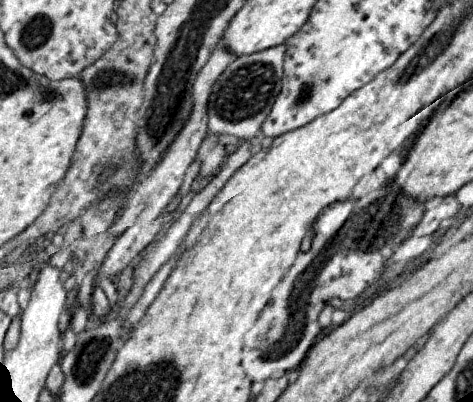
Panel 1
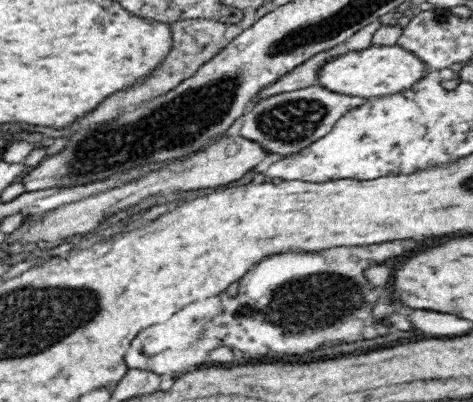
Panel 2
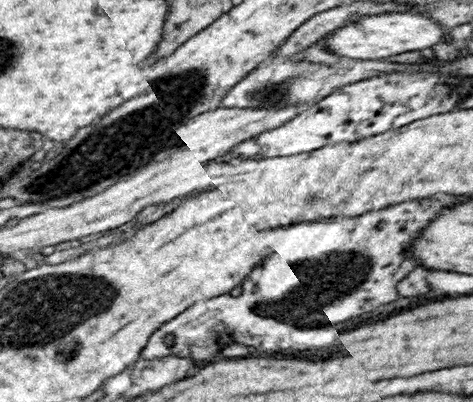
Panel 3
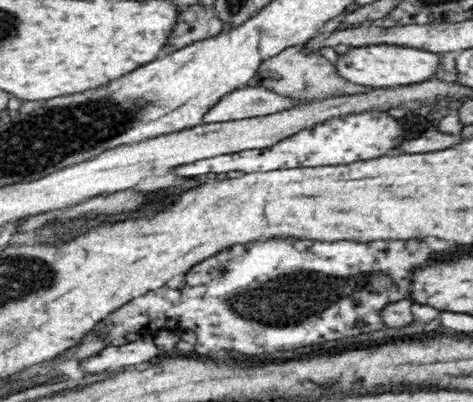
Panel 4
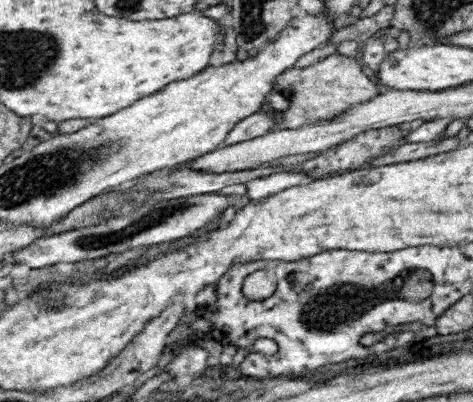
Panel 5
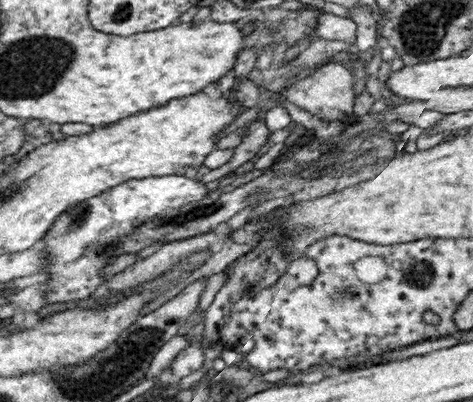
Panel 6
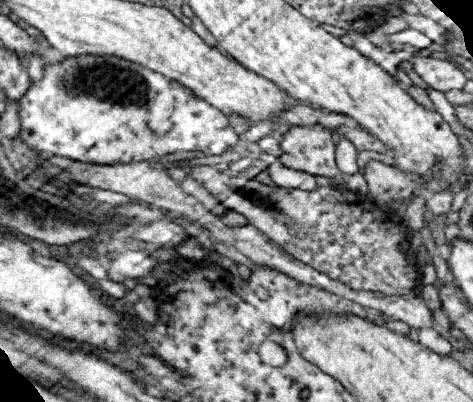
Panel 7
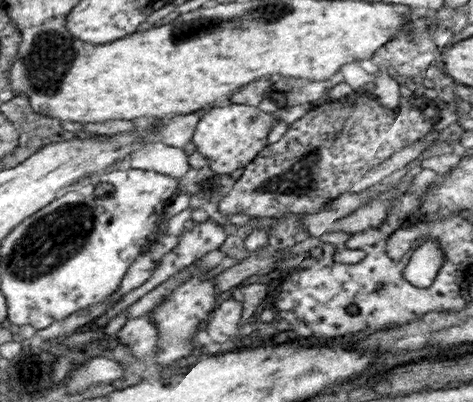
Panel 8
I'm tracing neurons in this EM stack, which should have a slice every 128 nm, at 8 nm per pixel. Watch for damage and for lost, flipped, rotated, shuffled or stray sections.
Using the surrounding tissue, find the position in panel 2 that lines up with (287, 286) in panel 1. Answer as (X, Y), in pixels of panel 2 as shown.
(204, 306)

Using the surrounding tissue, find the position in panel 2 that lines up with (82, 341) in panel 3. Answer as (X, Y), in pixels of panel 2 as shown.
(72, 346)

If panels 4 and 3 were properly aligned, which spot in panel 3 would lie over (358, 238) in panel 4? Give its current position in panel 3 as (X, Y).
(388, 207)

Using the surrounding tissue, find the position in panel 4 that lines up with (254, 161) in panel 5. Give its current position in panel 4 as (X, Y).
(224, 148)

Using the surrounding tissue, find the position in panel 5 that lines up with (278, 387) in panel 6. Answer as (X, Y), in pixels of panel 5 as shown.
(274, 395)

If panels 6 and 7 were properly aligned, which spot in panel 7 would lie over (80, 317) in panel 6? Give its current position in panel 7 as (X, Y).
(46, 162)

